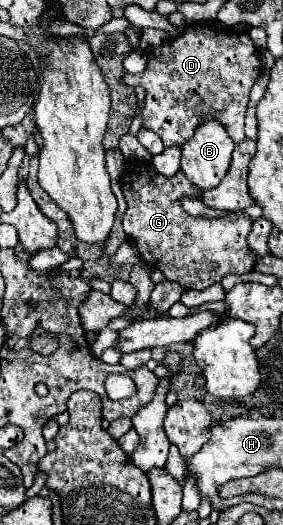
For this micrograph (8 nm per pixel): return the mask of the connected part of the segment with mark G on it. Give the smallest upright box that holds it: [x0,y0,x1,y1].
[122,163,256,289]

